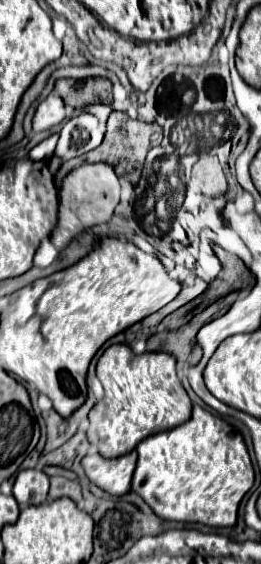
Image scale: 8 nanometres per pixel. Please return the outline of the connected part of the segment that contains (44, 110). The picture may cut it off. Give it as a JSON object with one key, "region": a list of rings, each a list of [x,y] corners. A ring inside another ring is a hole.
{"region":[[[52,92],[44,102],[38,104],[34,120],[32,120],[32,128],[34,132],[44,132],[60,124],[64,118],[66,118],[66,104],[56,92]]]}

